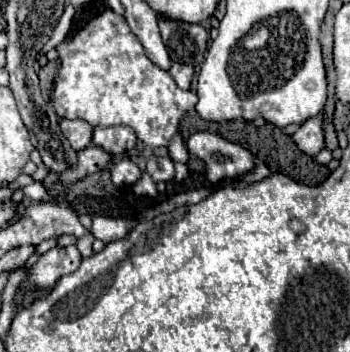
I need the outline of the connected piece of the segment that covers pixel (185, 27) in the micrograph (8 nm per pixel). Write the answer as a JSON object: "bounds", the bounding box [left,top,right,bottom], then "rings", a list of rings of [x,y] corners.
{"bounds":[158,16,208,66],"rings":[[[158,16],[158,26],[164,46],[174,62],[190,66],[200,66],[204,62],[208,48],[208,32],[202,24],[190,24]]]}

